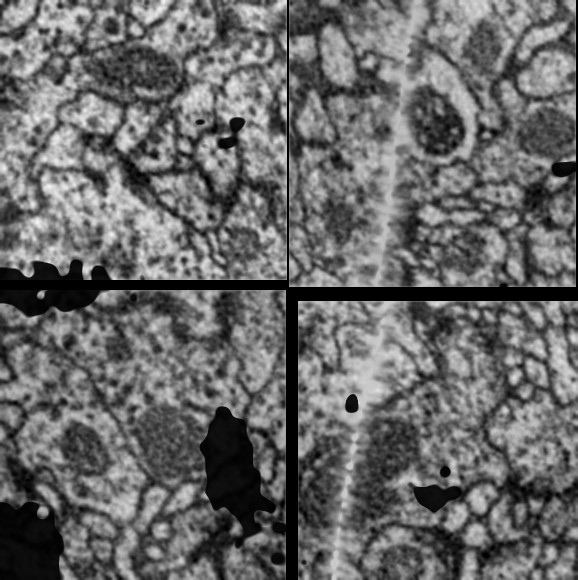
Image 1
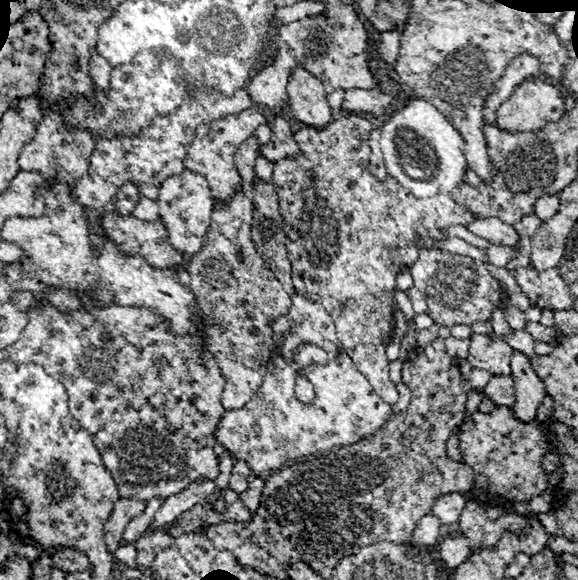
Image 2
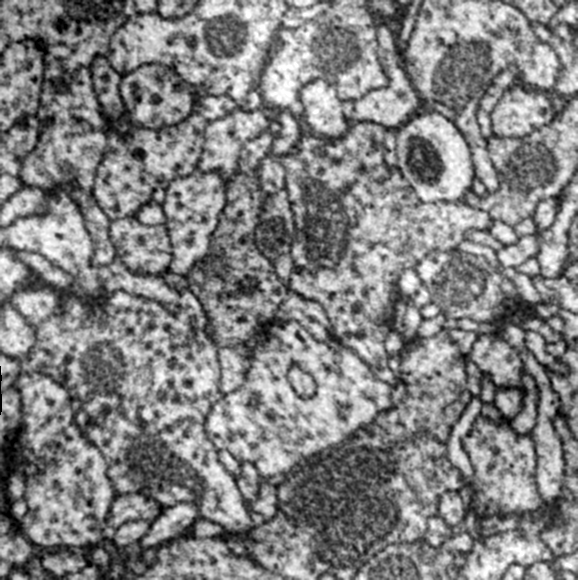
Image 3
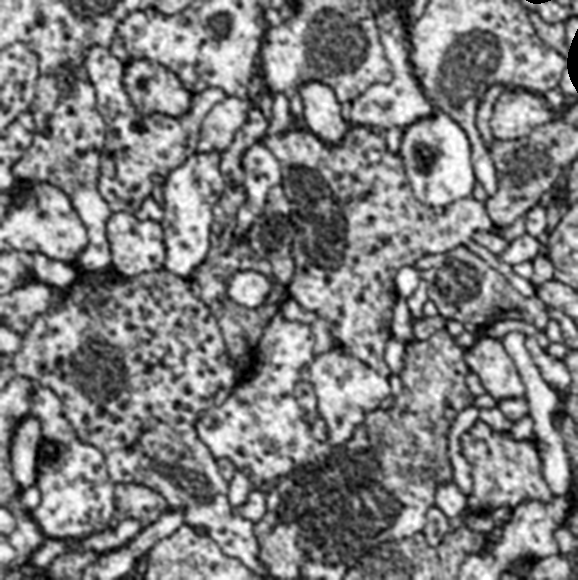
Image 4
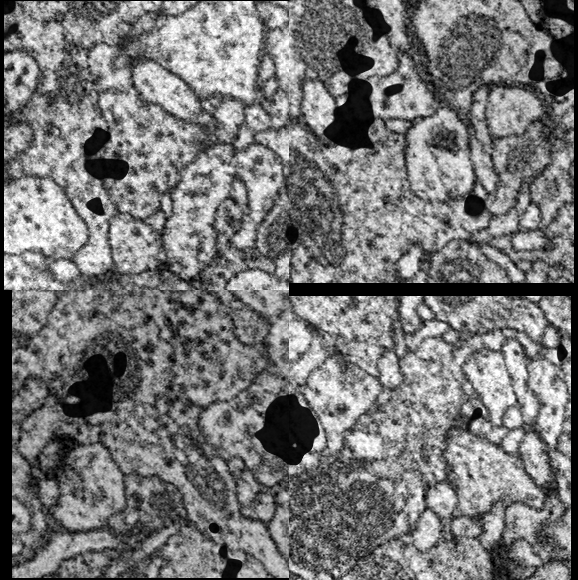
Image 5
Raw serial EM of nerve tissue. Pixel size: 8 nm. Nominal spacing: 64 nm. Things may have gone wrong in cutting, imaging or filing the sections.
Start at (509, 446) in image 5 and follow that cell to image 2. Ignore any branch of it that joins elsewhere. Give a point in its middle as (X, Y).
(531, 392)

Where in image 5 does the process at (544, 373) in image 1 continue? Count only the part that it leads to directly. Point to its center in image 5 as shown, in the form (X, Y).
(513, 418)

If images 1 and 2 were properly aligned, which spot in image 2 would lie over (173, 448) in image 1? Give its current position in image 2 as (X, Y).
(144, 464)

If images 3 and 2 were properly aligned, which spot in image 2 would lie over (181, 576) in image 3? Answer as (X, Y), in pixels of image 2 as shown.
(172, 568)

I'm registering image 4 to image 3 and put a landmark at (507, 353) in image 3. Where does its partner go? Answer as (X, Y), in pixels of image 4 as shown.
(501, 355)

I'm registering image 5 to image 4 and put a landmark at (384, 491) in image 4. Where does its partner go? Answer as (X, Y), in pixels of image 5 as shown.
(377, 496)

